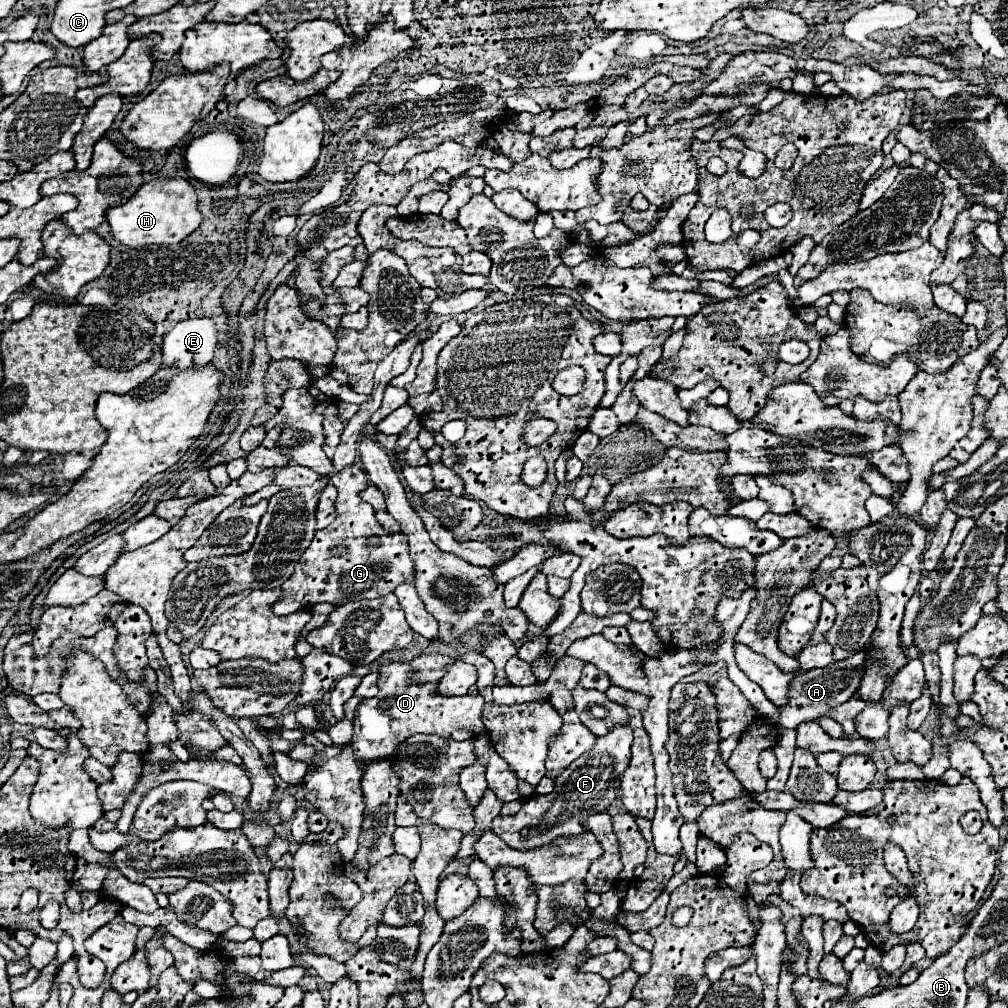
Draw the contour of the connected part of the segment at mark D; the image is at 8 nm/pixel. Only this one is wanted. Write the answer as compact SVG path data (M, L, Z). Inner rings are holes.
M391 662L379 668L379 692L375 698L363 698L355 710L355 734L353 734L353 742L351 746L355 748L355 756L359 756L365 764L373 762L373 760L381 760L393 754L393 750L407 740L413 734L437 734L443 738L451 738L451 740L471 740L475 738L479 732L485 730L483 722L481 722L481 708L483 708L483 698L481 696L461 696L461 698L445 698L437 692L435 684L417 684L411 680L413 668L407 662Z

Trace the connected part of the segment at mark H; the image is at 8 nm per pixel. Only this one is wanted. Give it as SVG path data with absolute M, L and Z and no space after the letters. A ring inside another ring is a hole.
M157 178L139 188L131 200L121 206L107 210L107 220L111 224L117 242L141 248L149 244L177 244L199 228L203 214L197 208L195 188L185 178Z

